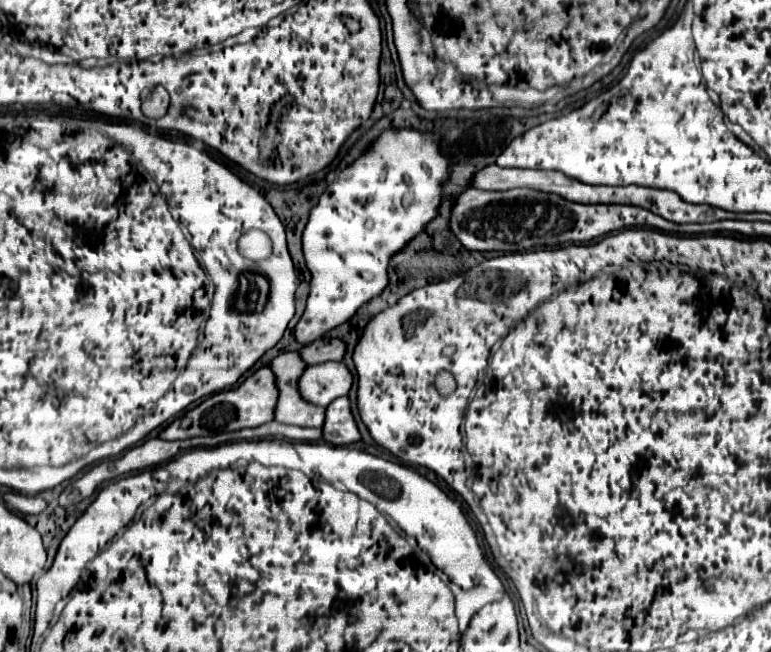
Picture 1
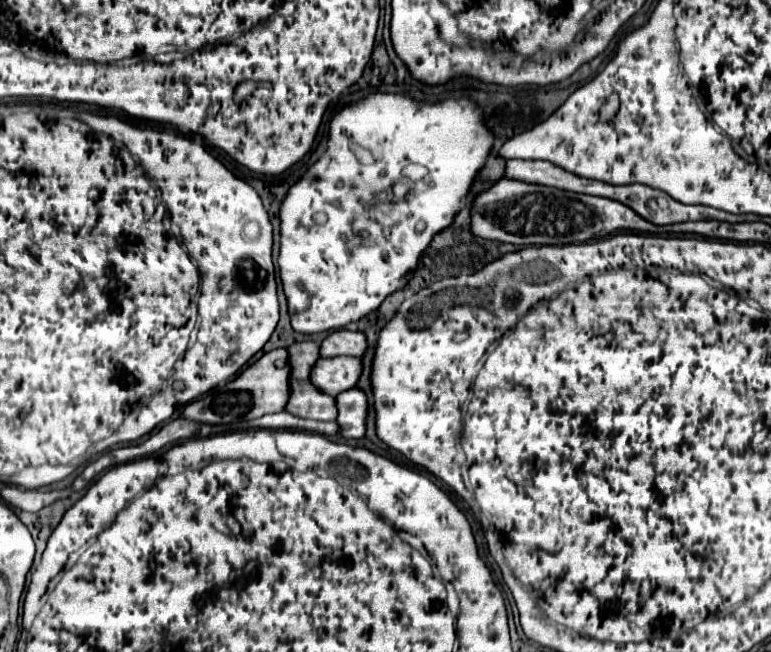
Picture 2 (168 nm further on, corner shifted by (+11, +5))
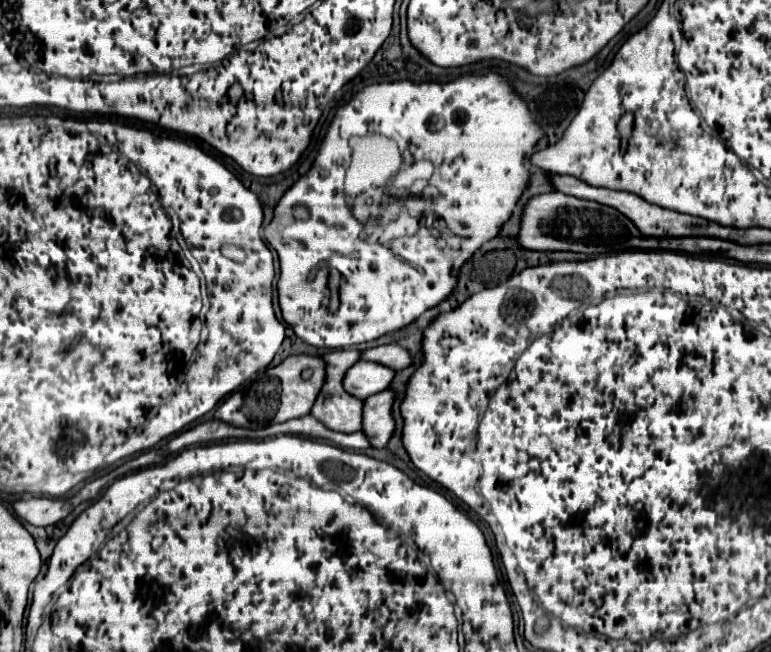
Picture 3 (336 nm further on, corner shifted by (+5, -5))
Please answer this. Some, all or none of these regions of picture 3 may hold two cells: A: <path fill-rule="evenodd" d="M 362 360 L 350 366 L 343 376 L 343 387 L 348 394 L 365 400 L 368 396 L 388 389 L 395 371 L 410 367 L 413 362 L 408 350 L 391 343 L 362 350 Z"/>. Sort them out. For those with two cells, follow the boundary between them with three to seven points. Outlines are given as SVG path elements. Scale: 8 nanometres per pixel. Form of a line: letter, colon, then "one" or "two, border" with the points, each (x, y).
A: two, border (362, 360), (378, 361), (395, 370)

